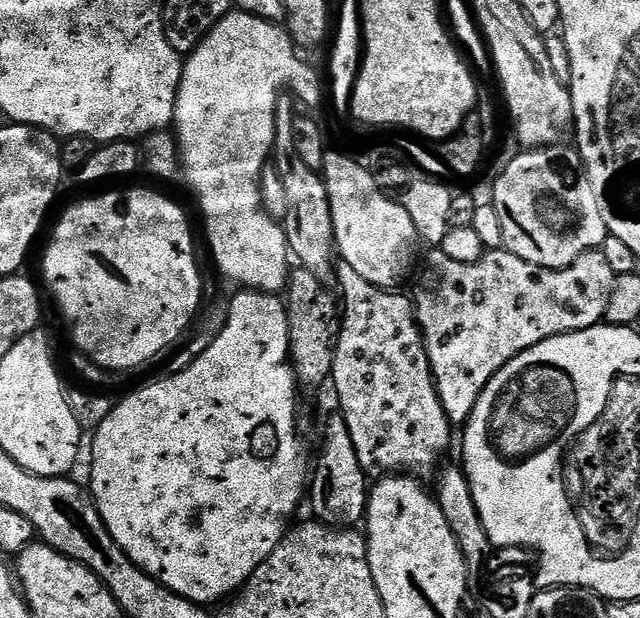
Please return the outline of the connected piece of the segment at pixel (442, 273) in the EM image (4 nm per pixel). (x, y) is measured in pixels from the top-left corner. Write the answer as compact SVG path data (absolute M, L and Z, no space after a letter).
M440 250L431 252L434 253L426 260L426 269L418 280L418 289L412 292L412 299L430 359L434 385L438 387L444 414L454 426L465 425L484 386L488 386L488 382L492 382L492 378L504 365L512 362L512 358L553 336L579 332L603 323L616 279L612 266L608 266L608 258L604 258L600 250L585 252L568 268L541 268L505 250L487 251L474 264L456 262Z

